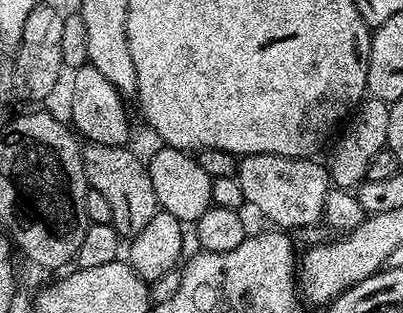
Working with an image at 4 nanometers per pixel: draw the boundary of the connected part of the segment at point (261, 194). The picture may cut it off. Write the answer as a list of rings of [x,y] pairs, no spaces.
[[[258,153],[257,155],[245,155],[237,162],[236,180],[238,185],[242,185],[242,197],[245,204],[250,208],[257,207],[266,218],[269,224],[280,229],[291,229],[302,225],[314,225],[321,222],[324,217],[324,206],[326,197],[330,190],[330,180],[328,178],[328,168],[323,162],[315,163],[315,158],[291,159],[282,157],[274,153]]]

